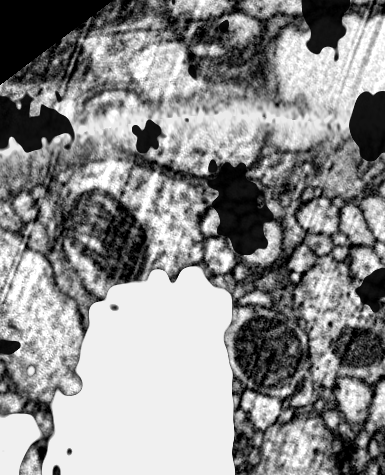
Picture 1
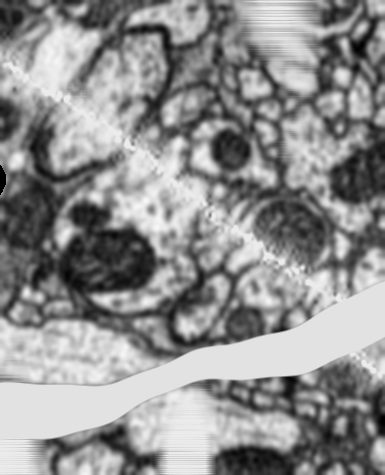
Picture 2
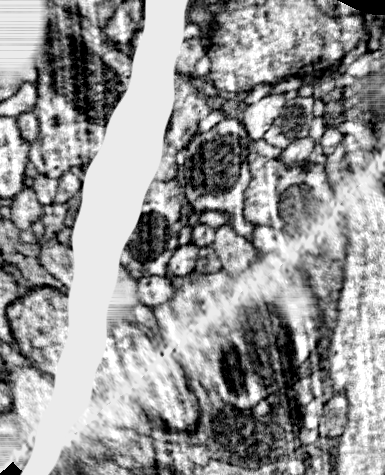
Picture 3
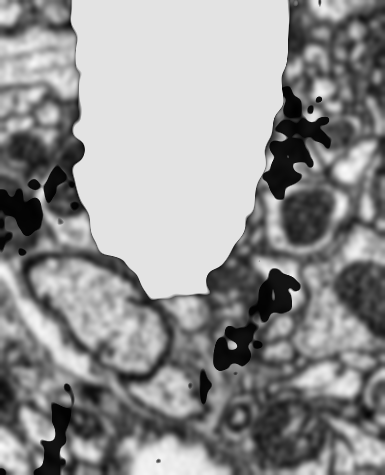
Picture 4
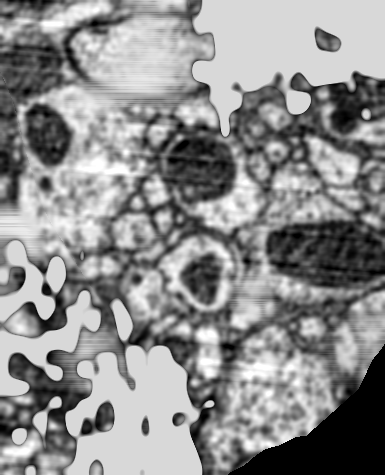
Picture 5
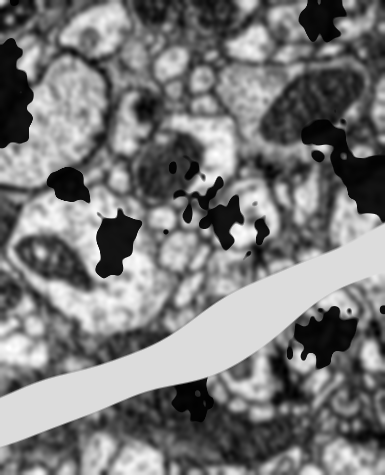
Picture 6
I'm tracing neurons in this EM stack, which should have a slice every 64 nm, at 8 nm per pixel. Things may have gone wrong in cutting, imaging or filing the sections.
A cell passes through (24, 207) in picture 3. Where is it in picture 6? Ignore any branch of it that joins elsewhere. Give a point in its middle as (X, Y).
(173, 64)

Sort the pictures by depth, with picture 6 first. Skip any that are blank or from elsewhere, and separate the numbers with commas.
6, 5, 4, 3, 2, 1

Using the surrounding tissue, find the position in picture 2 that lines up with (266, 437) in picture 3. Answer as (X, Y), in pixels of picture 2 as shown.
(26, 240)

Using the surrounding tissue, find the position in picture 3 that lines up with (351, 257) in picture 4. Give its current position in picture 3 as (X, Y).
(177, 122)

